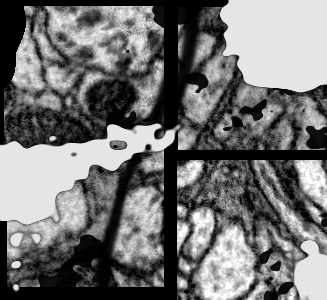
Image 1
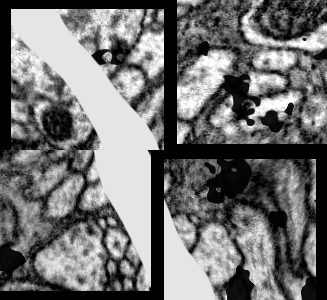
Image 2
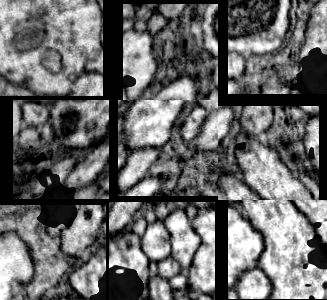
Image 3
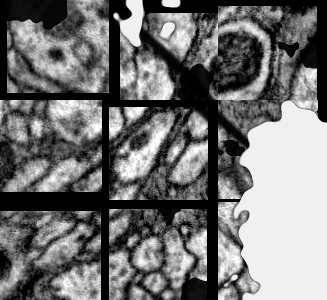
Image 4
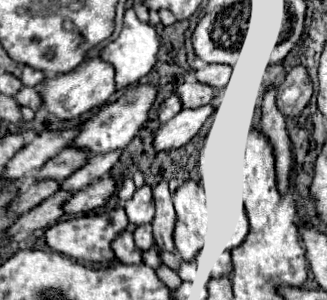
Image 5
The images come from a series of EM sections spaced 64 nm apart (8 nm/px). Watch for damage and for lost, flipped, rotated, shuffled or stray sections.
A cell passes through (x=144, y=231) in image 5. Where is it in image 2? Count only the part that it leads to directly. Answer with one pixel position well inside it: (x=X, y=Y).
(x=126, y=269)

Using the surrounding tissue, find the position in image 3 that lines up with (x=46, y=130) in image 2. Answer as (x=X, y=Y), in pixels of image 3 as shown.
(x=56, y=130)

